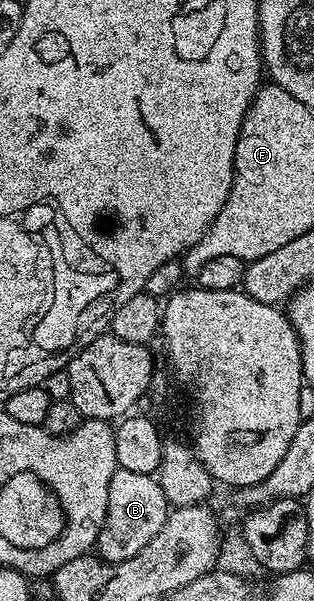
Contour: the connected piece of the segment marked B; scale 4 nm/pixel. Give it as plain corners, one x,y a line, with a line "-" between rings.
117,468
114,478
110,478
108,509
102,530
96,539
95,551
100,559
109,565
126,562
126,558
134,558
134,554
138,554
138,550
142,550
142,546
146,546
146,542
150,542
150,538
154,538
154,534
158,534
158,530
162,530
169,511
168,499
155,475
134,474
134,470

